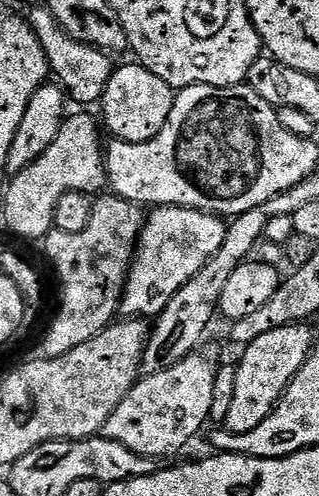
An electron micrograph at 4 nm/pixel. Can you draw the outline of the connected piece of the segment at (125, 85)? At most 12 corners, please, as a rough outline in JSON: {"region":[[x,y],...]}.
{"region":[[137,62],[116,67],[99,102],[127,143],[155,137],[174,89]]}

